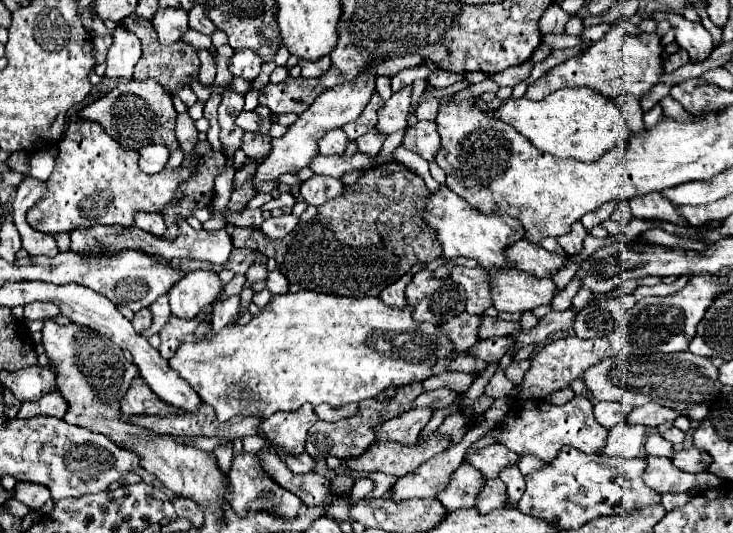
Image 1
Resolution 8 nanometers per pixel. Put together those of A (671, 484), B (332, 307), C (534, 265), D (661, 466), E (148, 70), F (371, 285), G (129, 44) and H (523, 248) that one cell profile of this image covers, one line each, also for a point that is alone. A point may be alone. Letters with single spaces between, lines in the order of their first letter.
A D
B
C H
E
F
G

